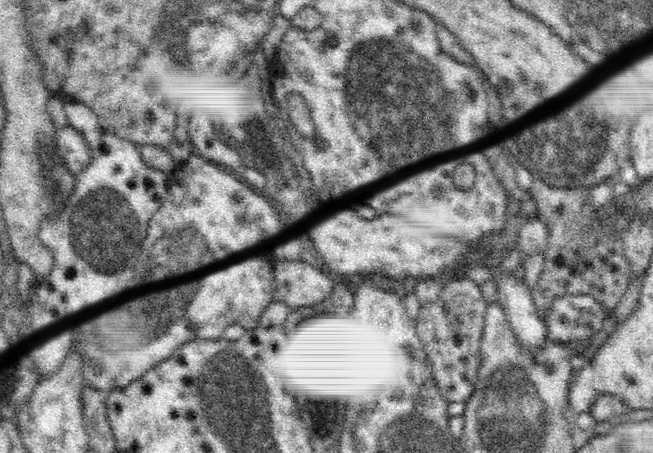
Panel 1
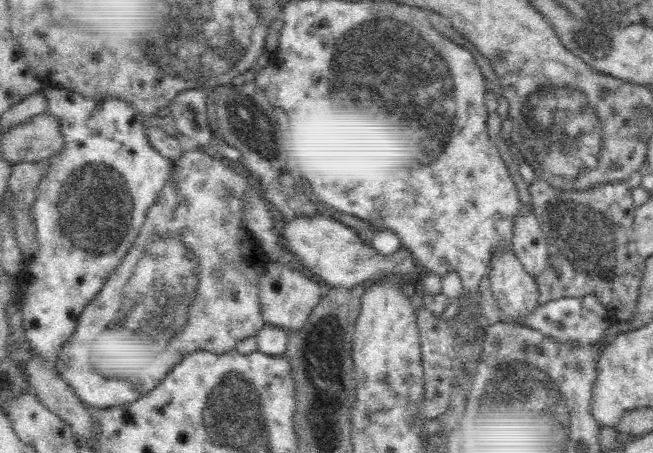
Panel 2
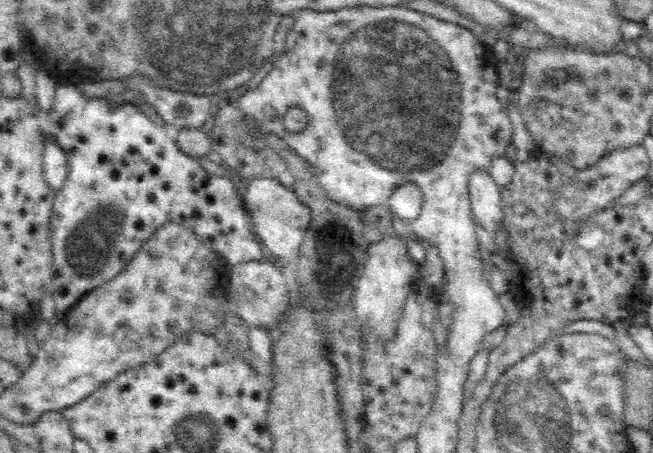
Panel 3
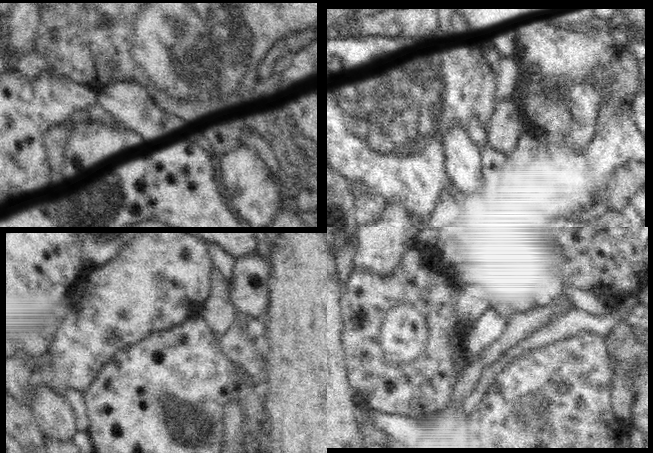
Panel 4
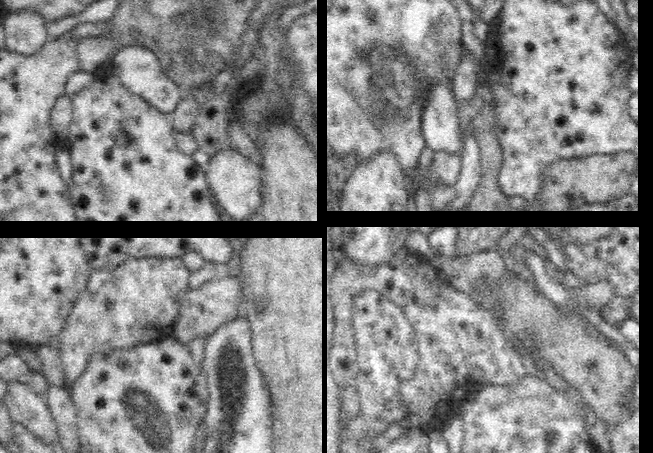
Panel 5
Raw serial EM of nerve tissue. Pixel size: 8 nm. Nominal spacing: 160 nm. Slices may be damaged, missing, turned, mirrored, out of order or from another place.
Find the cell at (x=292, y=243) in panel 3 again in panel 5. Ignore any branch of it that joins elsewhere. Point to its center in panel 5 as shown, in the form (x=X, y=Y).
(x=235, y=179)

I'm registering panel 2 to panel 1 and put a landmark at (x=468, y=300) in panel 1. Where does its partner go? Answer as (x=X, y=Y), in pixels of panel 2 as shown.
(x=476, y=316)

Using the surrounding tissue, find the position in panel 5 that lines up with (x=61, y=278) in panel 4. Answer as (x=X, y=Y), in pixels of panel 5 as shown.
(x=52, y=306)

